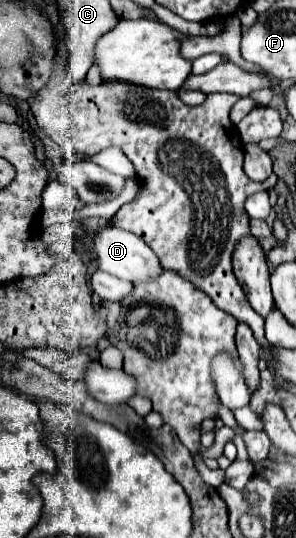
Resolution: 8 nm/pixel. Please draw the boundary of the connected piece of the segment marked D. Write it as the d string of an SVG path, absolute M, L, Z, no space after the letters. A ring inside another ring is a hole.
M107 225L107 227L101 227L93 233L87 233L87 237L91 241L93 251L97 253L97 265L101 271L107 271L107 273L111 273L119 279L131 281L131 283L145 281L145 279L161 273L161 265L159 265L159 259L155 257L155 253L139 237L135 237L129 231L123 231L115 225Z

